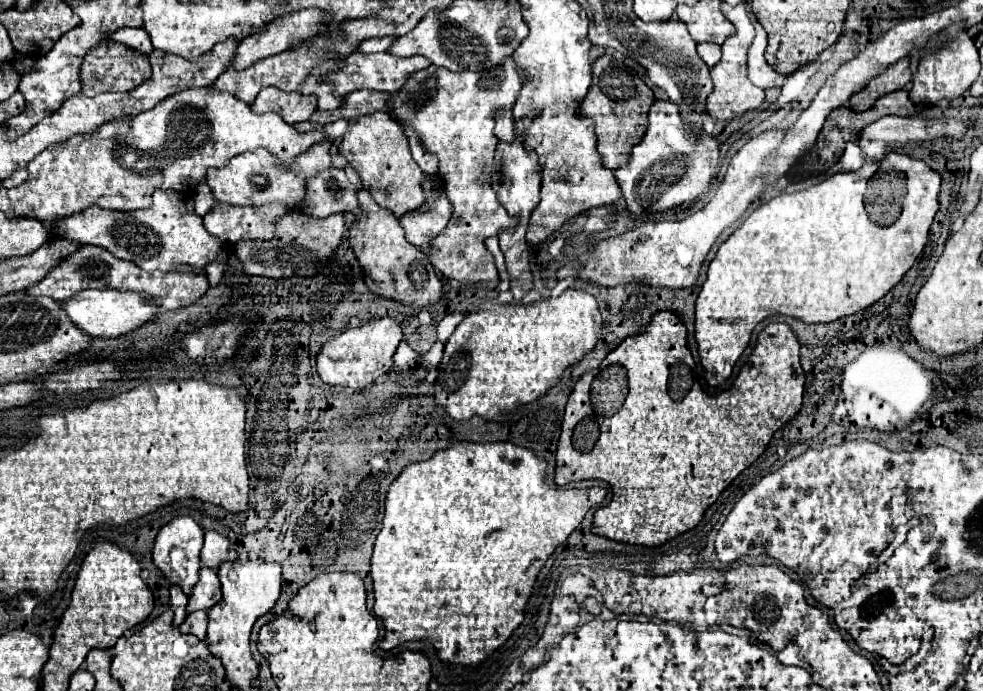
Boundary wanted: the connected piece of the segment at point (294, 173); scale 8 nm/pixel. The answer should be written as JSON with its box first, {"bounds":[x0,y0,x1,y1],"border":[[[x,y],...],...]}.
{"bounds":[207,140,331,208],"border":[[[323,140],[321,144],[315,144],[307,152],[297,158],[297,164],[281,170],[277,168],[277,162],[273,160],[271,152],[265,152],[265,148],[259,148],[255,152],[245,152],[235,156],[229,166],[219,168],[219,170],[209,170],[207,172],[207,184],[213,192],[213,196],[219,202],[233,204],[233,206],[261,206],[267,202],[285,202],[289,208],[297,208],[301,200],[305,198],[305,178],[313,176],[313,172],[325,170],[331,166],[331,156],[329,156],[331,140]]]}

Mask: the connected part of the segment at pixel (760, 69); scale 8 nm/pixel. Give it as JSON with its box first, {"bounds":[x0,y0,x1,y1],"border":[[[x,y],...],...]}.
{"bounds":[747,26,785,90],"border":[[[757,26],[757,34],[755,34],[755,40],[749,48],[749,60],[747,60],[747,74],[749,74],[749,80],[763,88],[763,90],[769,90],[769,88],[781,88],[783,82],[785,82],[785,76],[775,72],[767,62],[765,62],[765,46],[767,46],[767,32],[763,26]]]}

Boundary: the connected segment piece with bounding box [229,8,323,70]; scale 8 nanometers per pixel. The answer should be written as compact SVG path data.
M315 8L293 12L285 18L275 20L263 32L251 34L243 42L239 42L229 68L243 70L253 66L257 60L285 52L291 46L291 42L317 34L321 30L321 20L323 12Z

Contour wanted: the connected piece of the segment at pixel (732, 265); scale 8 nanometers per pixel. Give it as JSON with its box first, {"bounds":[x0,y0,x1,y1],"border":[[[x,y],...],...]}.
{"bounds":[695,154,941,388],"border":[[[891,154],[889,156],[891,162],[891,168],[901,168],[901,172],[905,172],[905,182],[907,182],[907,194],[905,194],[905,202],[903,202],[903,212],[901,216],[897,218],[895,224],[891,226],[875,226],[867,212],[865,212],[865,206],[863,206],[863,196],[865,196],[865,190],[867,190],[867,182],[881,170],[881,164],[873,164],[873,162],[865,162],[861,170],[855,170],[855,172],[841,172],[841,174],[835,174],[803,192],[793,192],[793,194],[781,194],[777,198],[773,198],[771,202],[763,204],[761,208],[757,208],[745,222],[739,230],[735,230],[717,250],[717,256],[711,260],[709,264],[709,270],[707,270],[707,280],[697,296],[697,304],[695,304],[695,340],[697,340],[697,350],[699,350],[699,358],[701,358],[701,364],[705,368],[705,380],[711,388],[715,386],[721,386],[733,372],[733,366],[735,362],[739,360],[739,356],[743,354],[743,350],[747,348],[749,340],[751,340],[751,332],[753,328],[765,320],[767,316],[773,316],[773,314],[783,314],[783,316],[793,316],[805,324],[827,324],[827,322],[835,322],[843,316],[851,316],[851,314],[857,314],[869,306],[873,306],[879,298],[883,298],[895,284],[901,282],[901,278],[905,276],[905,272],[915,264],[915,260],[919,258],[919,254],[923,252],[925,248],[925,242],[927,242],[927,236],[929,236],[929,226],[939,210],[939,188],[941,188],[941,176],[937,172],[933,172],[925,162],[921,160],[913,160],[909,156],[901,156],[901,154]]]}

